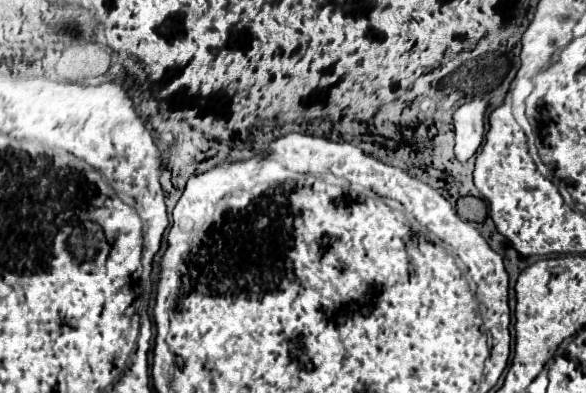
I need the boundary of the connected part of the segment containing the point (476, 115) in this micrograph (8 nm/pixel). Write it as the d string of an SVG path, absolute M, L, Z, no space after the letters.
M470 101L456 109L454 127L456 127L456 159L470 159L482 143L484 137L484 115L488 109L488 101Z

